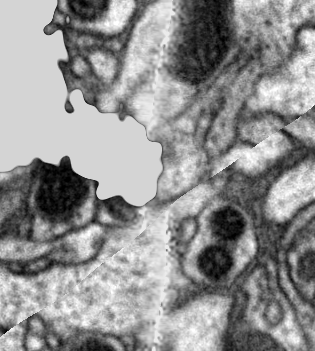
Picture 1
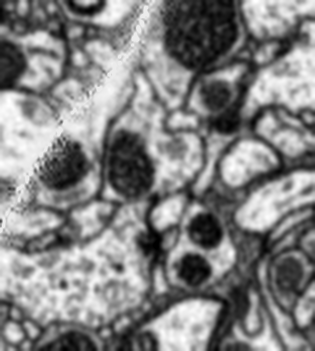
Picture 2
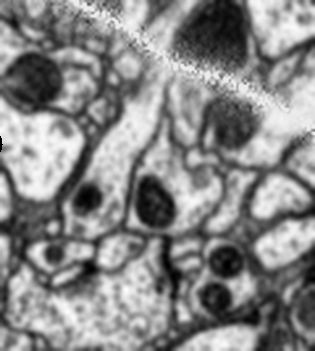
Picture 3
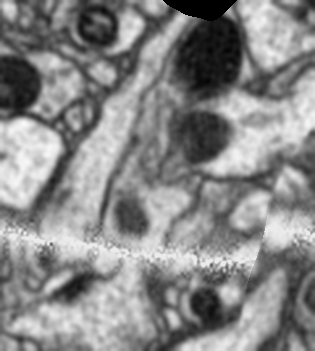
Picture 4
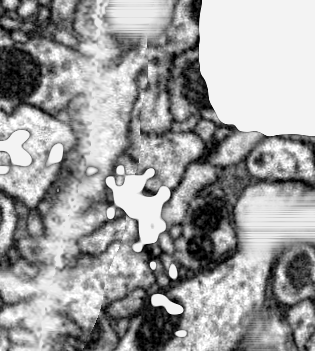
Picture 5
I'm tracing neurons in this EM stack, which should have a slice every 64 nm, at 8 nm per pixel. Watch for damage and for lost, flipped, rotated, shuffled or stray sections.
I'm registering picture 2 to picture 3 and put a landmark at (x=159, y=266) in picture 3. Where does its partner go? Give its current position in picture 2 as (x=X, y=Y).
(x=135, y=234)

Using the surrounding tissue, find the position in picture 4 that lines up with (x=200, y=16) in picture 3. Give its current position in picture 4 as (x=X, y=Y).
(x=194, y=32)

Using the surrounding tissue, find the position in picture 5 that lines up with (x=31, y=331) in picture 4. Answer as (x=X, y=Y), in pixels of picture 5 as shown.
(x=23, y=322)

